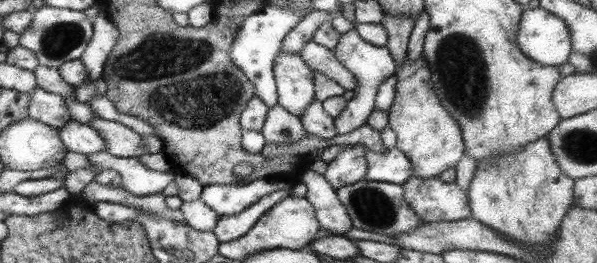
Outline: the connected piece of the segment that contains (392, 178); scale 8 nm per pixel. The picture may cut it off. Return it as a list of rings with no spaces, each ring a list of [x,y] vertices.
[[[395,145],[384,152],[366,148],[364,159],[368,168],[363,180],[401,186],[412,176],[410,161]]]

